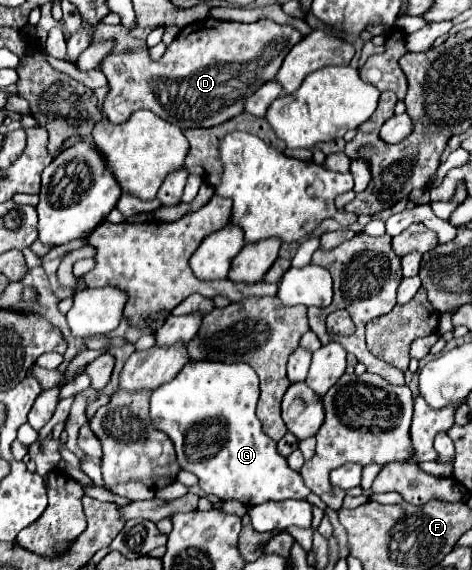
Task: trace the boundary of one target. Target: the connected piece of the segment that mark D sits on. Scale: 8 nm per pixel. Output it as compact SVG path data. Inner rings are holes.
M205 18L201 22L193 22L185 26L179 36L167 46L167 52L159 60L149 58L149 50L127 50L109 54L97 68L107 76L109 92L107 92L107 118L113 124L125 122L135 110L151 110L159 118L177 124L179 128L211 128L231 120L233 116L243 112L245 100L267 80L273 80L279 72L283 58L287 52L303 38L299 30L291 24L277 24L273 20L257 20L253 24L229 22L229 20L213 20Z

